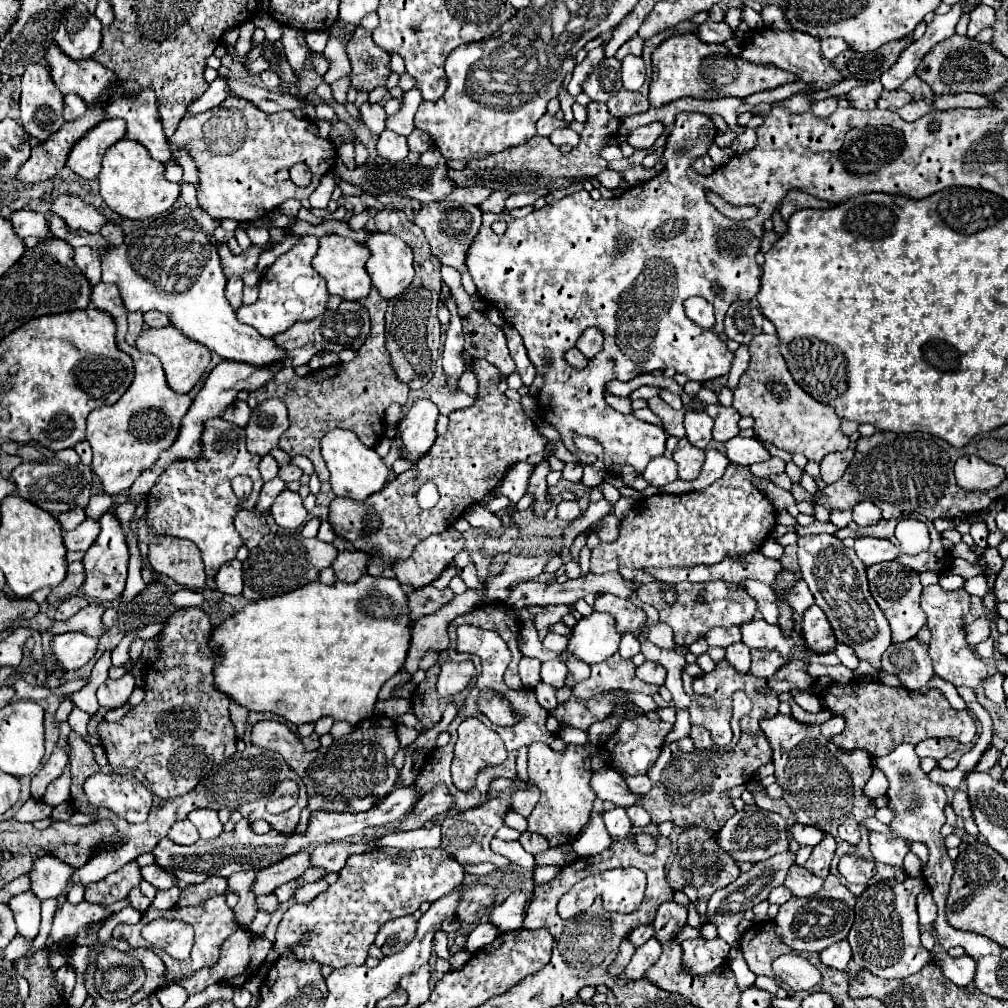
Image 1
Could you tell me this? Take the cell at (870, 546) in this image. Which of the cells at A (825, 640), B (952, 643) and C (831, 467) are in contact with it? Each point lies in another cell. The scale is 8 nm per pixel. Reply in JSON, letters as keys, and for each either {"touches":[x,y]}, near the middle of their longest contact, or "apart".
{"A":"apart","B":"apart","C":"apart"}

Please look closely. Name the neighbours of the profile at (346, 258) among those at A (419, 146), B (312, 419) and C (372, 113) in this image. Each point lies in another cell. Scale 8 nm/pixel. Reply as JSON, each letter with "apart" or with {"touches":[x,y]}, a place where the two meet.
{"A":"apart","B":{"touches":[365,296]},"C":"apart"}

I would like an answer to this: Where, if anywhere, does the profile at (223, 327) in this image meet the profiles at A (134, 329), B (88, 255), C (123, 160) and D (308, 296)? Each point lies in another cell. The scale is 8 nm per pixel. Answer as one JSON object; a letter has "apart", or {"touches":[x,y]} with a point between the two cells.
{"A":{"touches":[137,310]},"B":{"touches":[100,264]},"C":{"touches":[163,213]},"D":{"touches":[252,326]}}

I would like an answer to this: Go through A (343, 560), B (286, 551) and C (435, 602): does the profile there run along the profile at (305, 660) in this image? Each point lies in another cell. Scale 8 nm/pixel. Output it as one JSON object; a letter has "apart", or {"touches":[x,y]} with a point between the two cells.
{"A":{"touches":[351,582]},"B":{"touches":[283,593]},"C":{"touches":[408,610]}}

